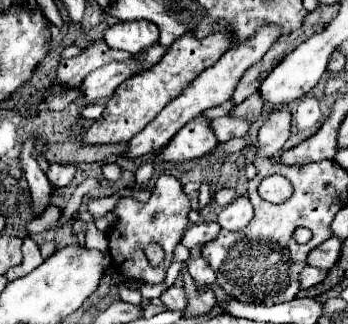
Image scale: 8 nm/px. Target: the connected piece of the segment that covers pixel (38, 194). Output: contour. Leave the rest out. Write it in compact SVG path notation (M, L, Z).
M33 135L25 139L23 147L21 147L21 153L19 153L19 163L23 167L23 173L27 177L27 183L29 183L29 189L31 189L31 197L33 197L33 209L35 213L39 215L47 205L47 195L51 193L51 185L47 181L47 175L41 171L39 163L35 161L33 157L33 145L35 145L35 139Z

